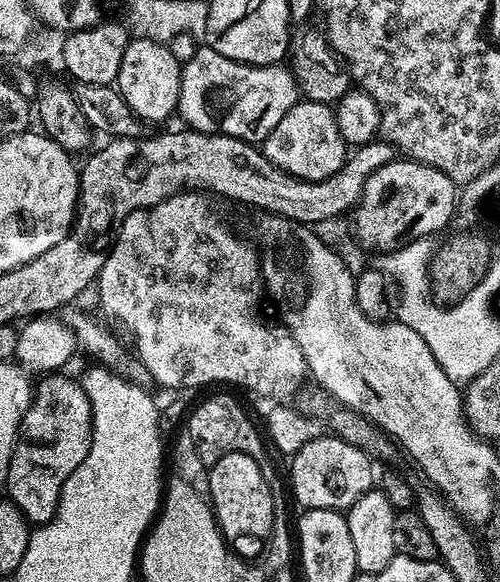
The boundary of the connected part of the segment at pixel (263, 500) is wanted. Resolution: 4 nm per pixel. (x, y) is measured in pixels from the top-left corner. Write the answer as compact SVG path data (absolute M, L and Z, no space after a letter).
M230 452L208 467L210 496L216 522L233 555L255 560L266 549L265 540L272 537L276 499L262 476L262 465L242 452Z

